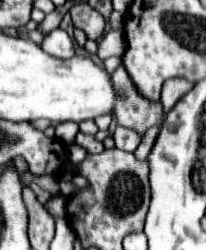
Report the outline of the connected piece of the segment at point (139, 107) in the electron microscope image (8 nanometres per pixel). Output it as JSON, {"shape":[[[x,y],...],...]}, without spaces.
{"shape":[[[122,62],[112,76],[114,76],[114,84],[118,84],[118,88],[122,88],[122,92],[126,92],[126,104],[122,104],[122,108],[118,108],[118,112],[116,112],[117,125],[133,129],[140,136],[143,136],[152,126],[162,126],[166,112],[164,112],[160,100],[154,102],[154,100],[144,98],[138,92],[136,84],[132,82],[132,78],[126,72]]]}

